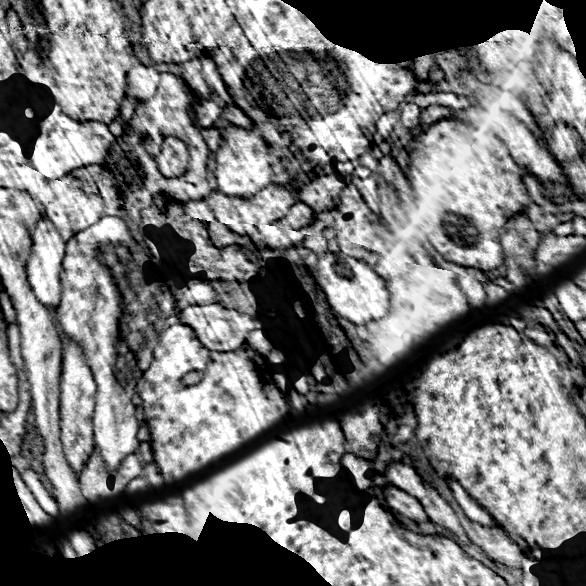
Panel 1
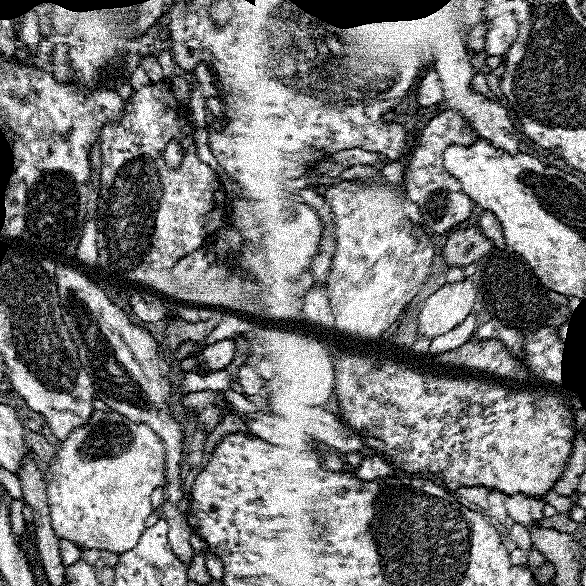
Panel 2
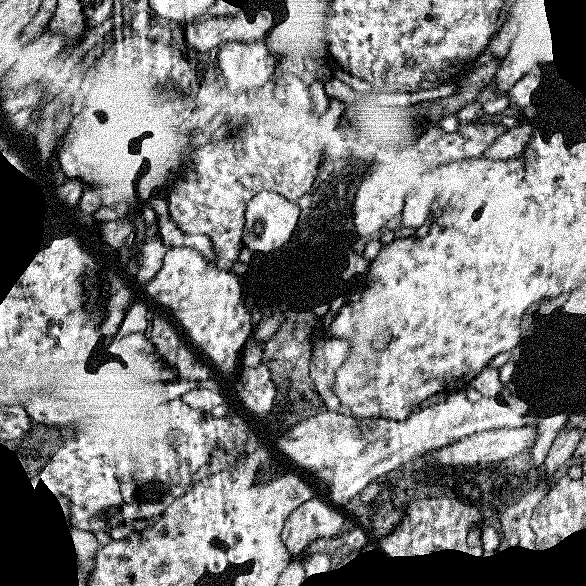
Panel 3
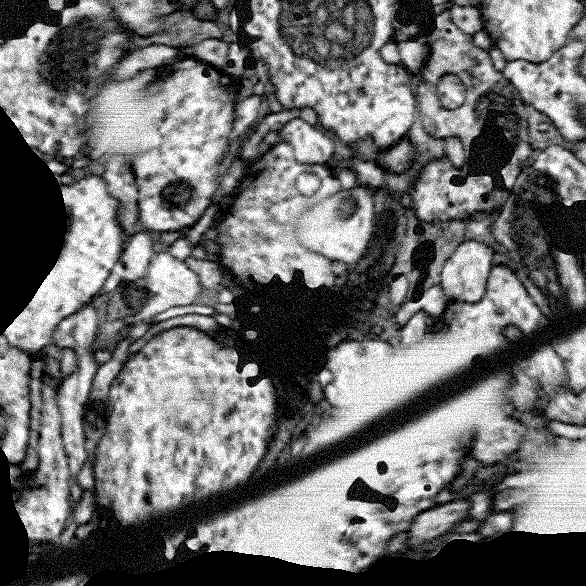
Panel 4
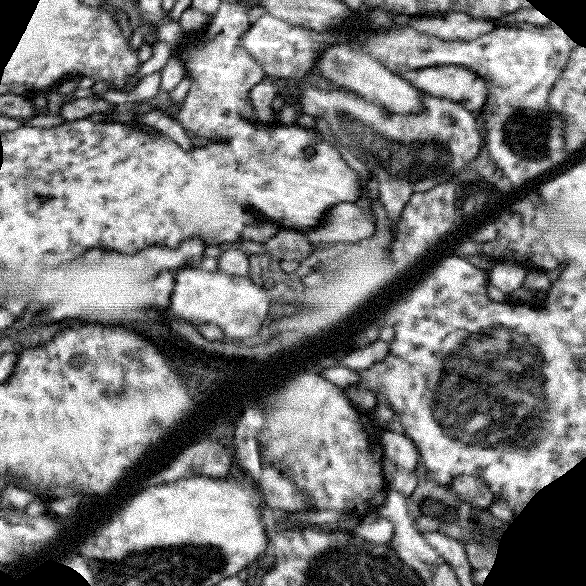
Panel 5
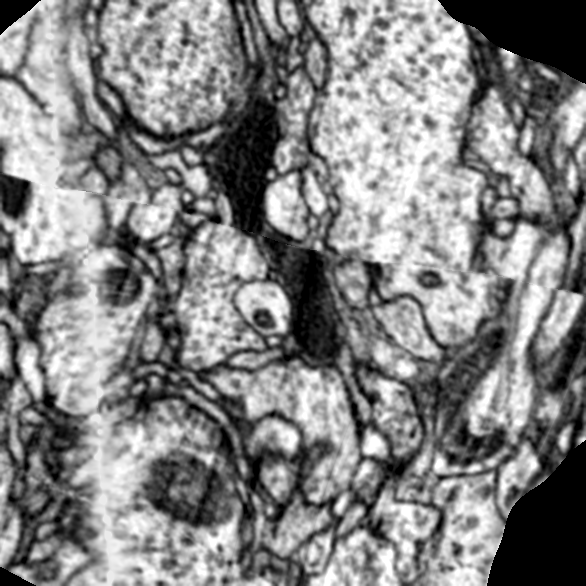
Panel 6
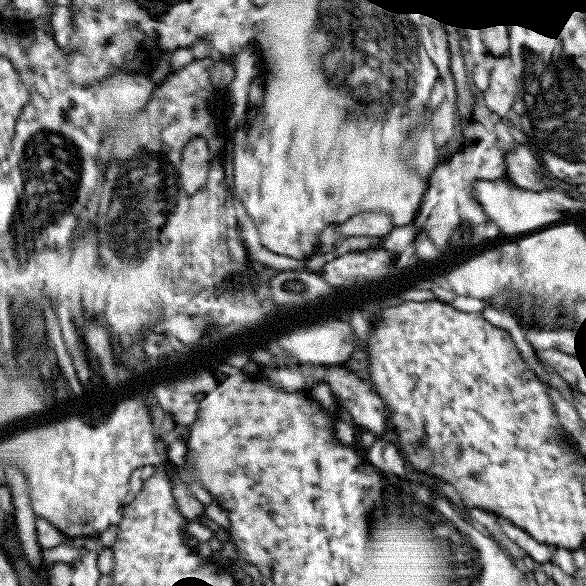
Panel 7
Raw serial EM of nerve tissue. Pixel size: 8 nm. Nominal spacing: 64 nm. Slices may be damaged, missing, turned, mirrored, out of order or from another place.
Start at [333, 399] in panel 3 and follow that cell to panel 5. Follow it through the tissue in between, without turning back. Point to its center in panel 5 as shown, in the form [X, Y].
[351, 223]

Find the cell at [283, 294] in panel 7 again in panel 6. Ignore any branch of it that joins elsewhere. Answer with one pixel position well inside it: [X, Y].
[265, 306]

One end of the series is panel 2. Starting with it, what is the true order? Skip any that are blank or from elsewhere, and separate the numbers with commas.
2, 7, 5, 4, 1, 6, 3

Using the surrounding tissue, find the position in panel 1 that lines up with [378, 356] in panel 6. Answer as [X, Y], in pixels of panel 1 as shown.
[233, 286]

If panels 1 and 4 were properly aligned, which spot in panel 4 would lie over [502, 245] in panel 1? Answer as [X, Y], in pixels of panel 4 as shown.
[134, 204]

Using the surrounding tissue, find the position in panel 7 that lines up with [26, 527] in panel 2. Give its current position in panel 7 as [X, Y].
[4, 510]

